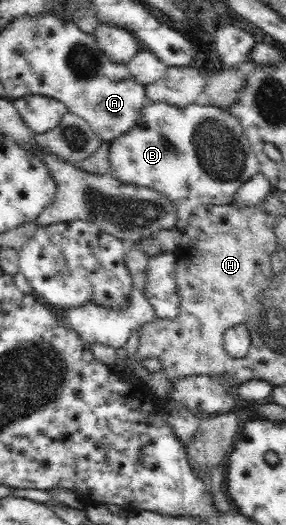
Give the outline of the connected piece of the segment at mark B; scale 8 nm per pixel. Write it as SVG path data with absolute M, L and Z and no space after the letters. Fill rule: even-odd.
M147 102L141 110L135 128L126 135L111 140L109 160L116 179L135 186L156 190L176 206L178 222L175 228L183 230L190 215L202 205L231 205L239 189L260 169L259 159L252 151L246 133L228 109L211 104L188 104L182 108L168 102Z

